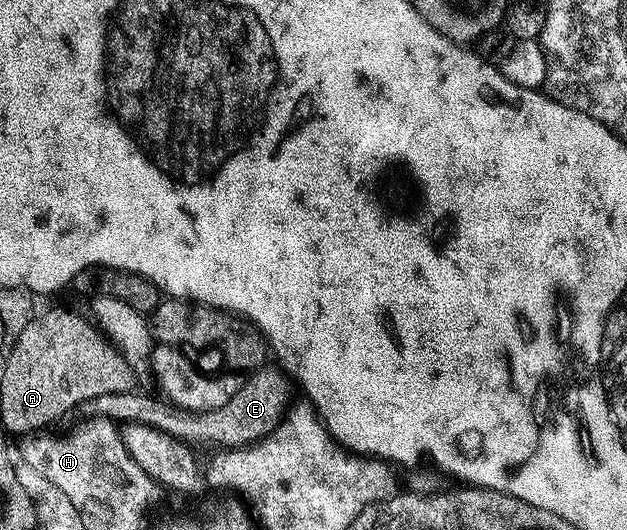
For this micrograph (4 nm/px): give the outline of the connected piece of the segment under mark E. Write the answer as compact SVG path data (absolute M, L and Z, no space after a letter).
M271 366L259 367L253 371L242 383L238 392L230 398L224 406L216 410L202 413L182 413L163 399L154 400L146 392L128 391L126 393L107 393L95 399L97 413L115 422L146 423L155 431L174 435L187 442L202 439L222 444L224 448L240 448L248 446L265 437L276 429L281 419L287 413L292 398L292 388L289 380L276 368Z

